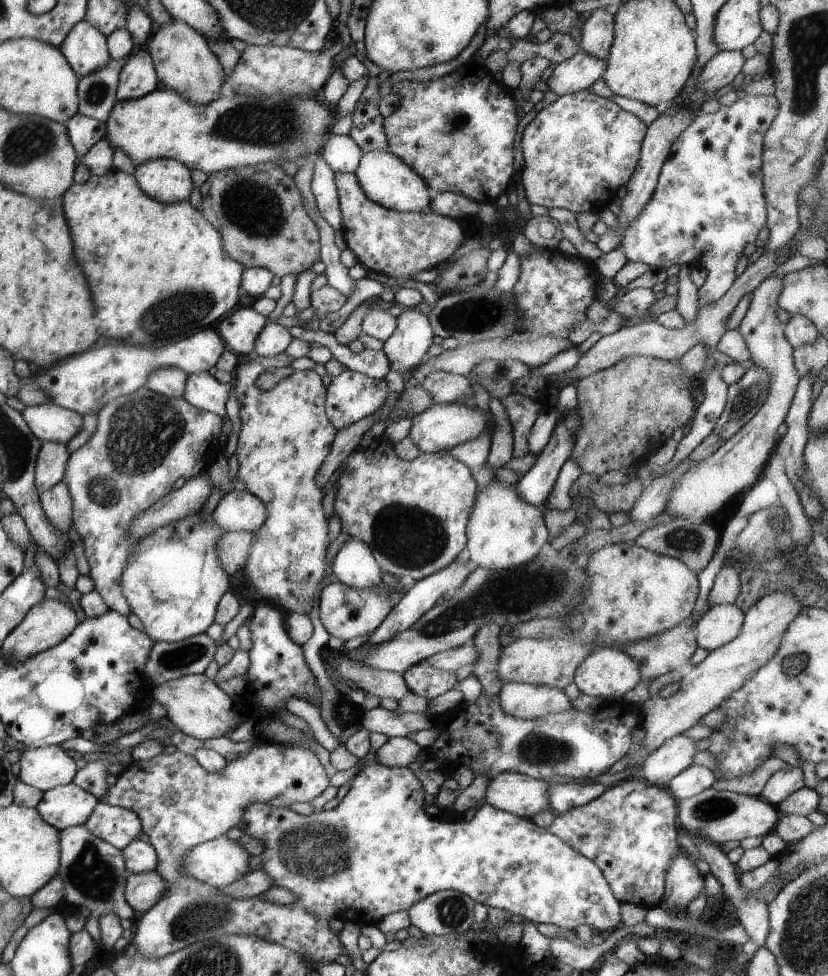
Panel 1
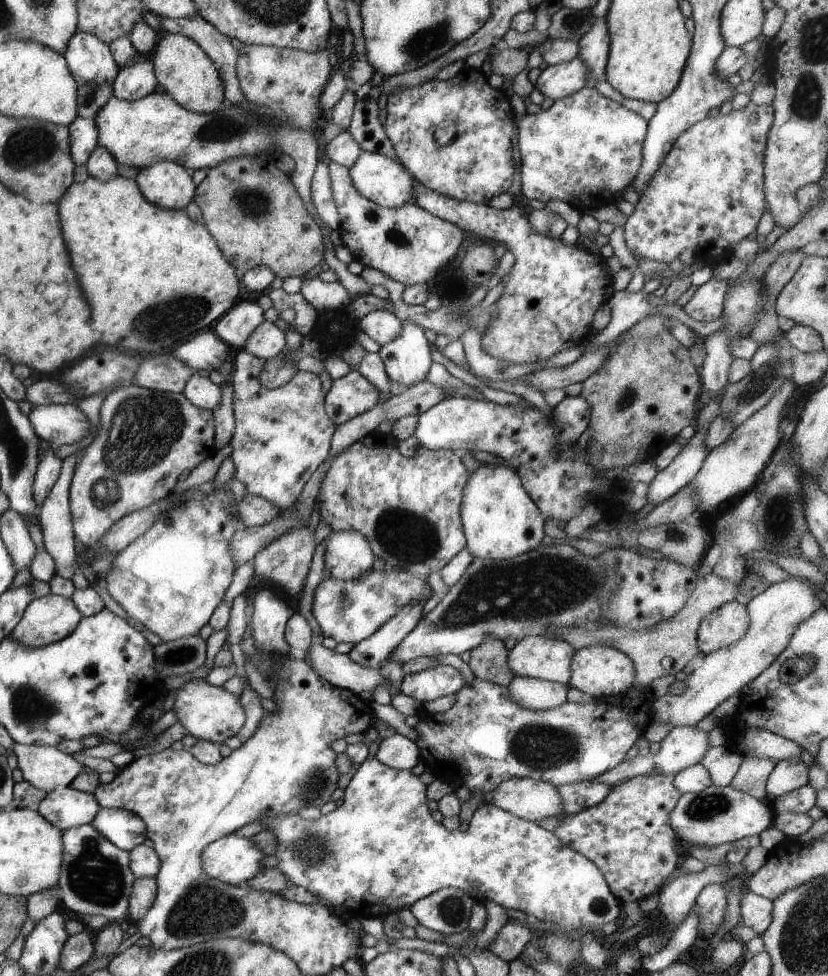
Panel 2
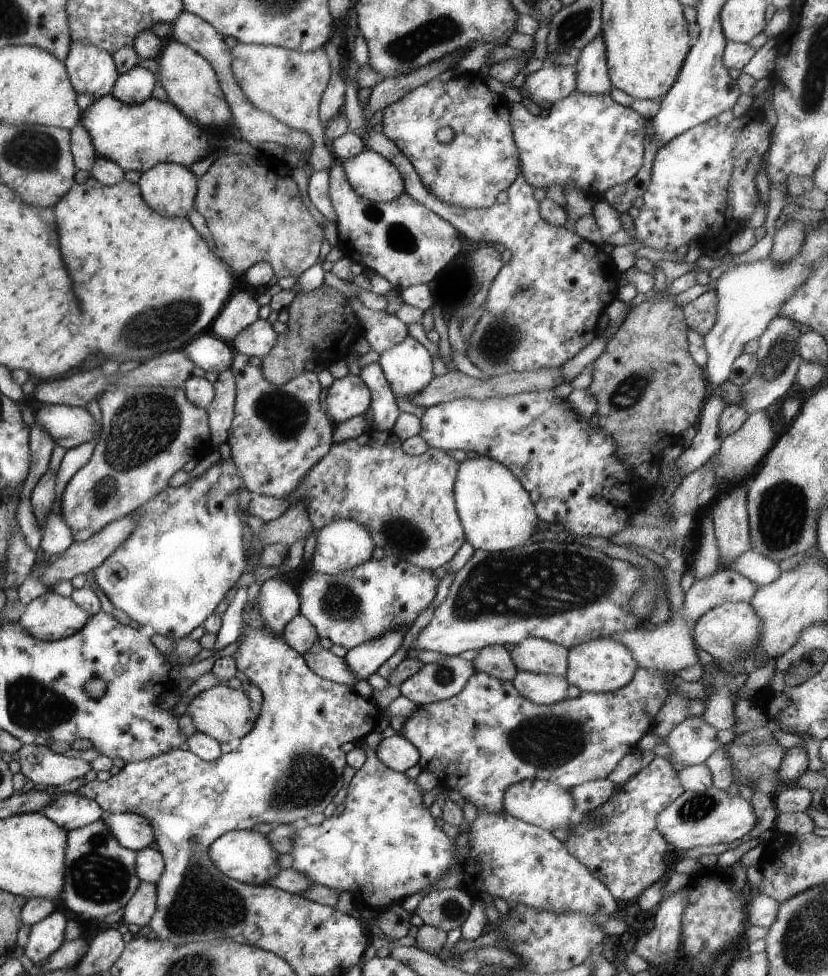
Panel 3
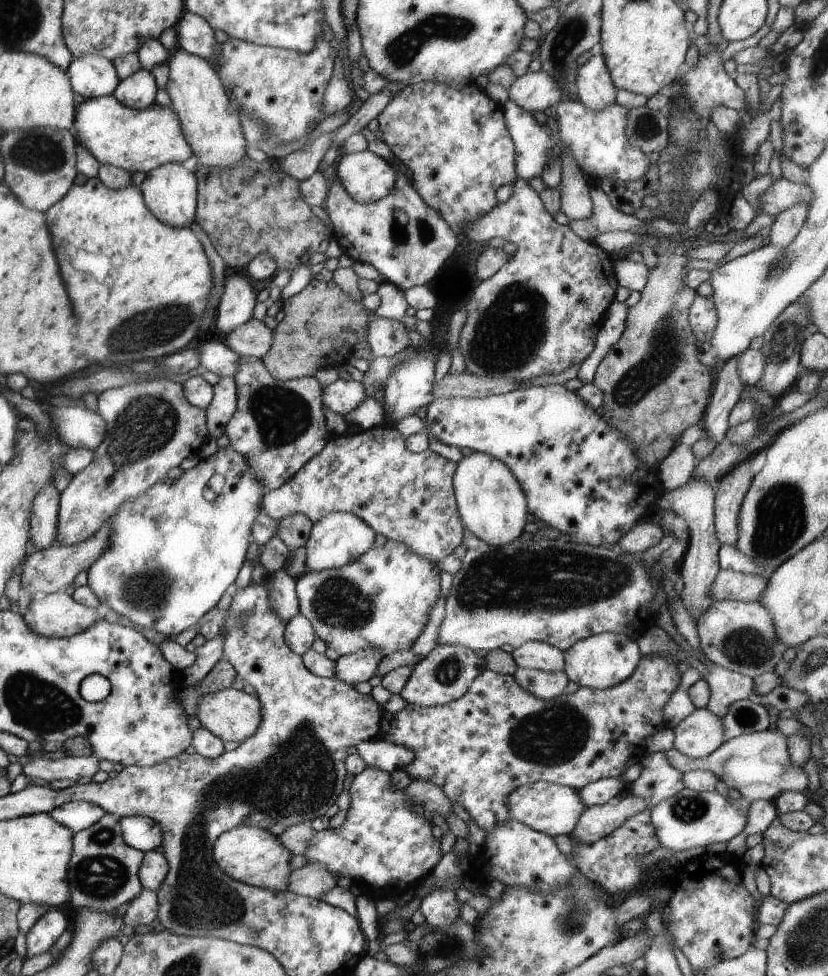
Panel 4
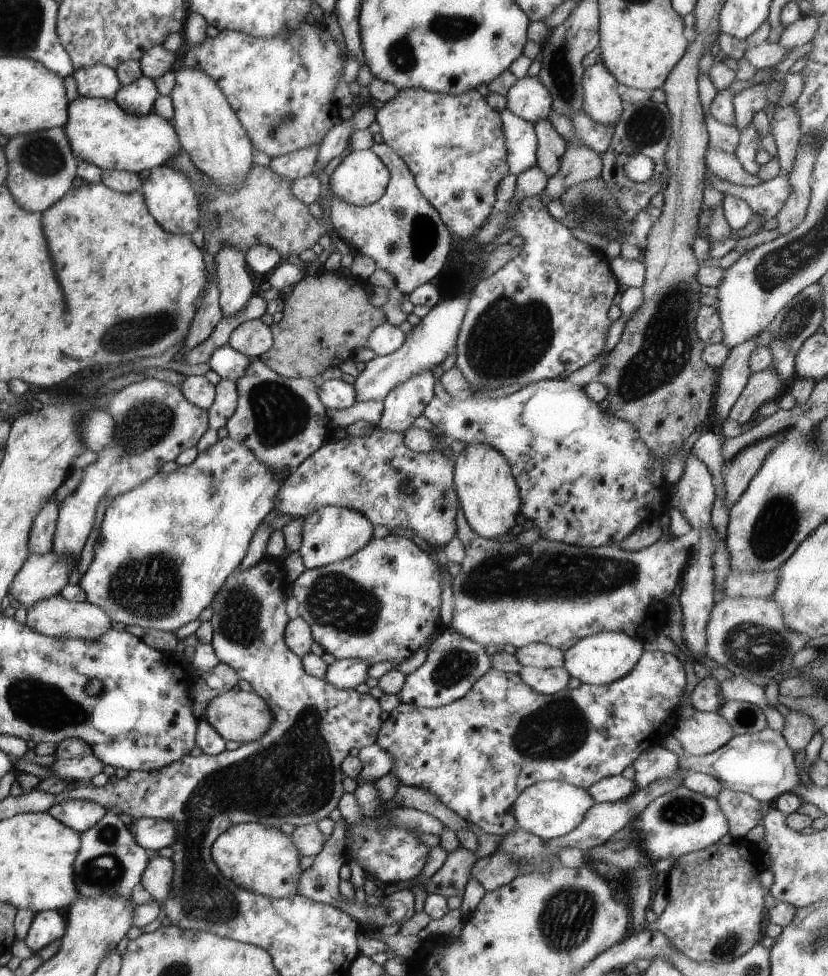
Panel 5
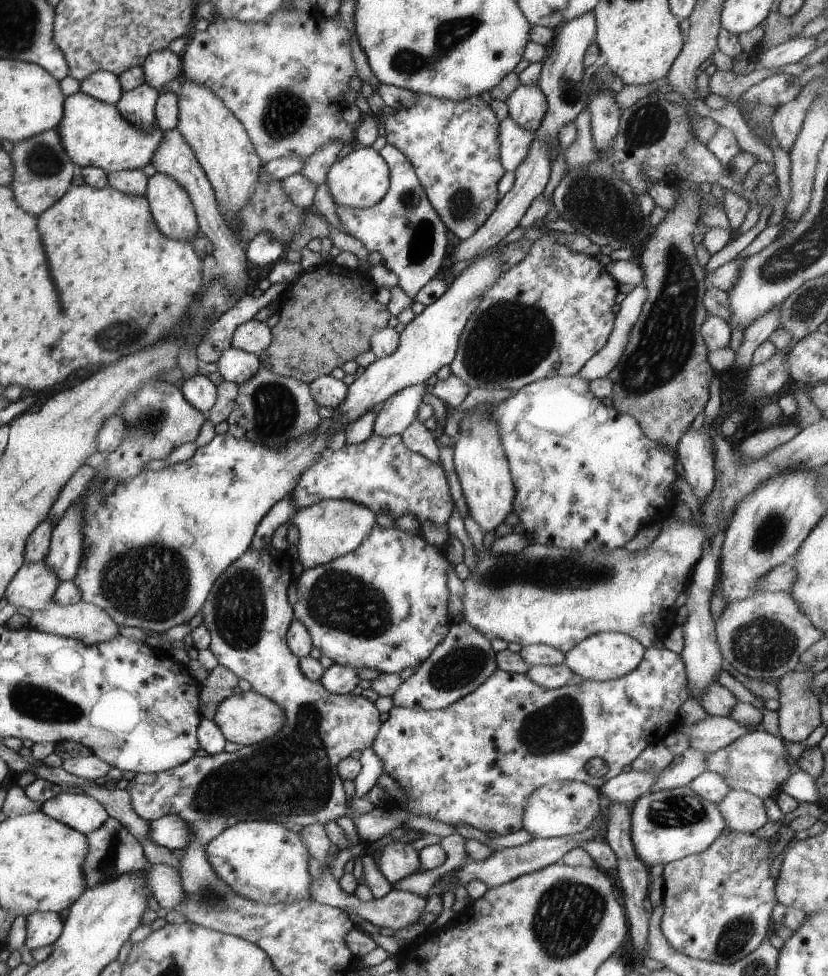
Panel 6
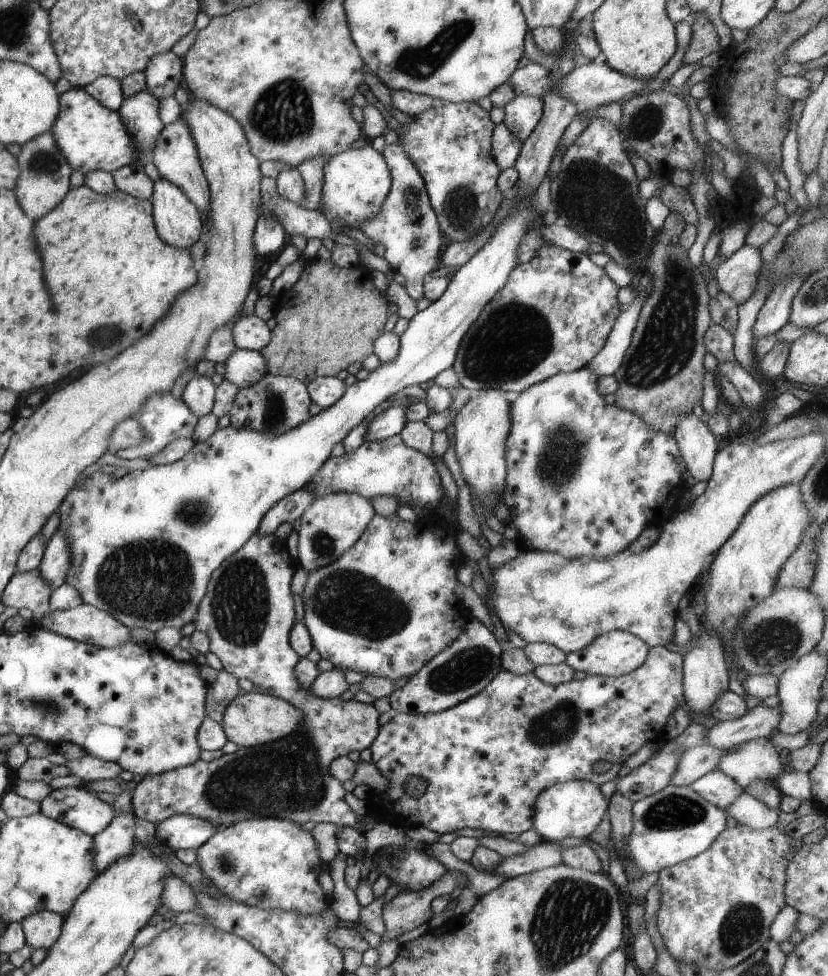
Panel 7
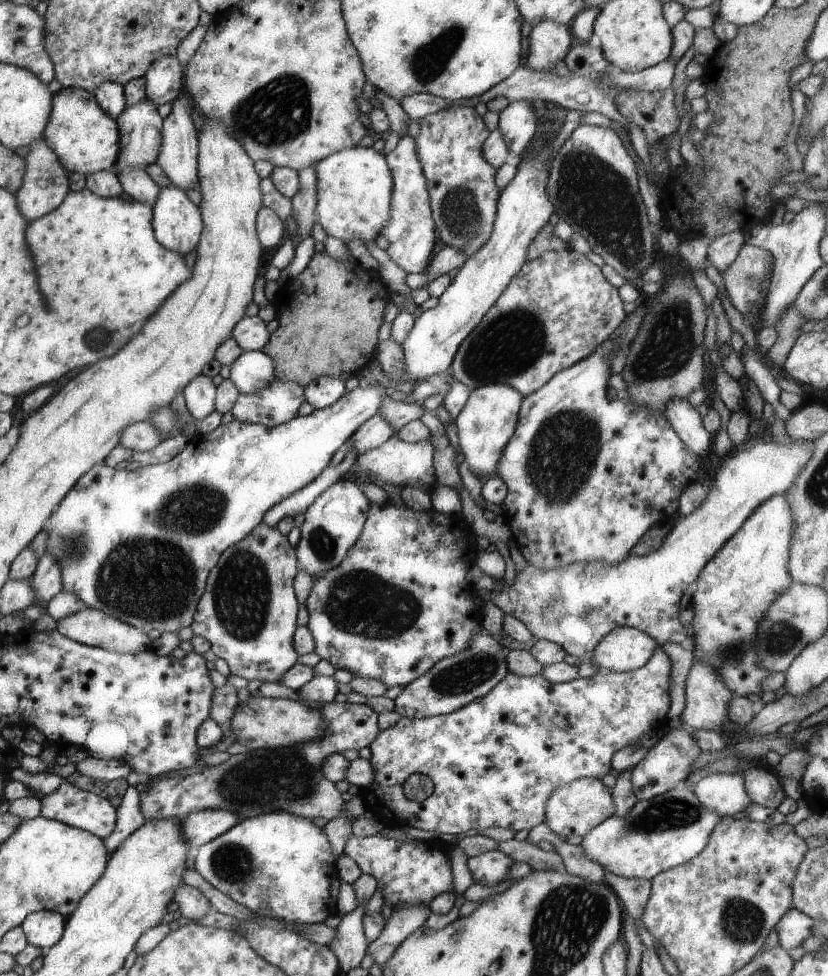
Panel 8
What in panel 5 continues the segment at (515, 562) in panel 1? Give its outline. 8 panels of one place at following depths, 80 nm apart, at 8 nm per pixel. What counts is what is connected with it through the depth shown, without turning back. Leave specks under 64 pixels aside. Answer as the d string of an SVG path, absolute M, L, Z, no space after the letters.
M469 443L453 459L452 481L458 506L471 530L484 539L507 532L519 514L520 498L506 458L488 444Z

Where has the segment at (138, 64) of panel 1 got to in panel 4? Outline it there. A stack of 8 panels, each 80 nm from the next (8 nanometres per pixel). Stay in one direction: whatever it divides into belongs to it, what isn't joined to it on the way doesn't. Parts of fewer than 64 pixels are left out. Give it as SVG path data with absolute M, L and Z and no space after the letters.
M139 68L121 79L111 95L127 108L143 110L154 102L156 90L151 73Z

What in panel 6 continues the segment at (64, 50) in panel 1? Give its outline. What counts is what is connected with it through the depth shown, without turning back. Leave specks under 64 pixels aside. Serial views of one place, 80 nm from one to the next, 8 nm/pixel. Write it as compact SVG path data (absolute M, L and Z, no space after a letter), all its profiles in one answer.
M107 71L90 74L79 83L78 90L110 105L114 105L119 100L123 91L117 77Z

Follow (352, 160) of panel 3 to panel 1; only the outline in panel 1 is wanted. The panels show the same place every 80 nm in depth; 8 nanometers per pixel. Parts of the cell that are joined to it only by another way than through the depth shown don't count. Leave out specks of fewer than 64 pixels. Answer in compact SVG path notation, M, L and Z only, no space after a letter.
M376 150L365 152L359 160L354 172L361 190L369 200L377 205L399 212L421 212L429 209L433 200L433 191L425 184L413 168L405 165L401 158L393 156L388 151Z

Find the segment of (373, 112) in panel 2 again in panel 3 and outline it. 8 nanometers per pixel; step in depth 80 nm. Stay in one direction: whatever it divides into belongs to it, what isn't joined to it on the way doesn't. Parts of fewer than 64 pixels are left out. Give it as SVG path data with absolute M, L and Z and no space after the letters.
M365 117L365 126L369 130L365 136L364 146L373 149L377 154L386 158L395 170L402 176L404 190L412 196L420 205L426 206L437 216L446 220L457 234L463 234L465 238L494 242L499 241L510 250L511 257L508 262L502 264L500 271L493 277L486 289L482 313L470 330L466 342L465 356L469 362L476 366L481 374L487 377L502 375L505 373L533 372L539 369L559 369L560 366L573 358L584 346L587 346L598 334L597 318L604 312L604 308L615 298L617 285L617 272L609 254L604 253L599 246L591 244L579 238L573 231L561 226L545 222L538 209L536 192L521 173L508 186L508 199L505 204L493 203L484 209L466 209L454 207L441 202L432 195L422 184L410 165L410 162L402 155L402 152L383 133L374 132L369 125L369 117Z

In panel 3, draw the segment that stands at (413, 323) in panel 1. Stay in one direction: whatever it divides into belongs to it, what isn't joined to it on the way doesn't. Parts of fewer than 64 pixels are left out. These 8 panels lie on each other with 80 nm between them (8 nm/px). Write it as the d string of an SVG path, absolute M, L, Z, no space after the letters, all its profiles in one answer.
M407 335L399 344L384 350L377 363L394 398L411 399L434 377L431 360L429 352Z

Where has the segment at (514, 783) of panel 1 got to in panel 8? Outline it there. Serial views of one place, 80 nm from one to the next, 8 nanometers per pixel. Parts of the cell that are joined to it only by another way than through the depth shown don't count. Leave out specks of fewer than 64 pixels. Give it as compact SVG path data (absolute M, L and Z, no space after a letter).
M587 777L575 779L559 786L548 796L544 820L541 823L545 823L557 836L562 836L564 839L567 836L583 838L594 826L614 814L610 794L611 791L606 789L599 779Z

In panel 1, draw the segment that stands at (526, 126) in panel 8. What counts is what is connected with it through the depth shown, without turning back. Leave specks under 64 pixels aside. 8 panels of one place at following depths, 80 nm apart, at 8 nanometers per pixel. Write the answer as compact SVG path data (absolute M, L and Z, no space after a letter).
M577 50L573 56L554 66L551 76L547 78L547 88L557 97L587 89L602 78L605 66L607 62L603 58L595 58L593 54L585 54L585 50Z

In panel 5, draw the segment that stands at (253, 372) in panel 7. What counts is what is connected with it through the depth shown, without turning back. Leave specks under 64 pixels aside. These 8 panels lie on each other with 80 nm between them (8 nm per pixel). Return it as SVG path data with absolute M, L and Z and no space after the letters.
M228 344L216 348L206 362L221 379L229 379L234 383L245 372L251 362L250 357L237 352Z

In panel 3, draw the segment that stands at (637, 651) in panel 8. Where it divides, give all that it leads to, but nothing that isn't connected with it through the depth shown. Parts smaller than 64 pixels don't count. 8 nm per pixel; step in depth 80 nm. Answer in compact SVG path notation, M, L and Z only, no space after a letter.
M597 637L588 641L579 643L578 645L568 648L567 651L567 670L564 674L569 686L575 686L580 692L586 693L606 693L617 690L620 686L627 684L633 673L638 669L637 661L629 652L623 643L612 639L611 637Z

